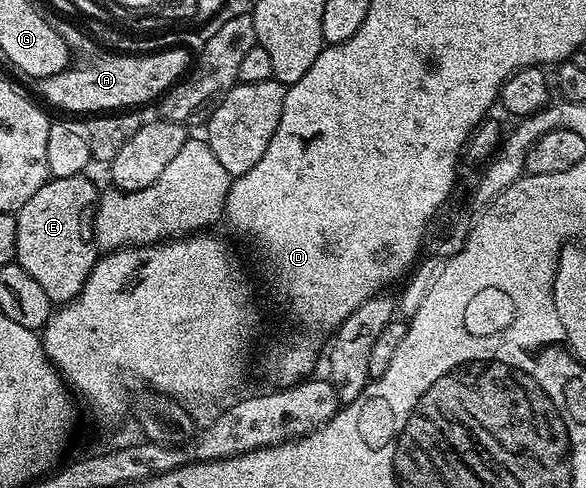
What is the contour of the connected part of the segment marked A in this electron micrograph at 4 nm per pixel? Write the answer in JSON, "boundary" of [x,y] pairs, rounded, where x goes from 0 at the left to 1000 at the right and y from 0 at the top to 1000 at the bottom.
{"boundary":[[[106,39],[96,61],[118,98],[123,131],[101,152],[77,156],[67,168],[68,203],[78,215],[92,213],[111,234],[181,234],[195,225],[227,225],[253,205],[266,207],[321,150],[326,137],[324,100],[280,98],[247,113],[201,111],[160,92],[128,51],[123,39]]]}

